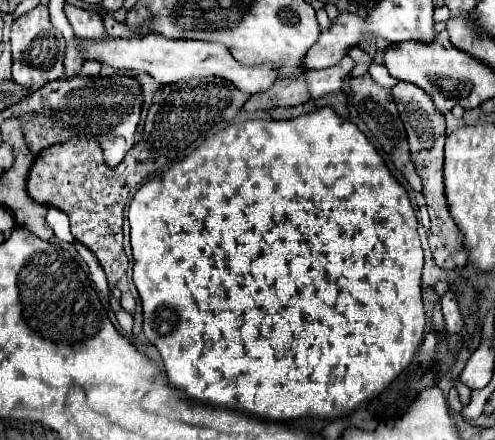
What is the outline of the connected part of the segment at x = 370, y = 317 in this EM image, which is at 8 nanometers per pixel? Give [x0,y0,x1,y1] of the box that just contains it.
[130,107,426,421]

